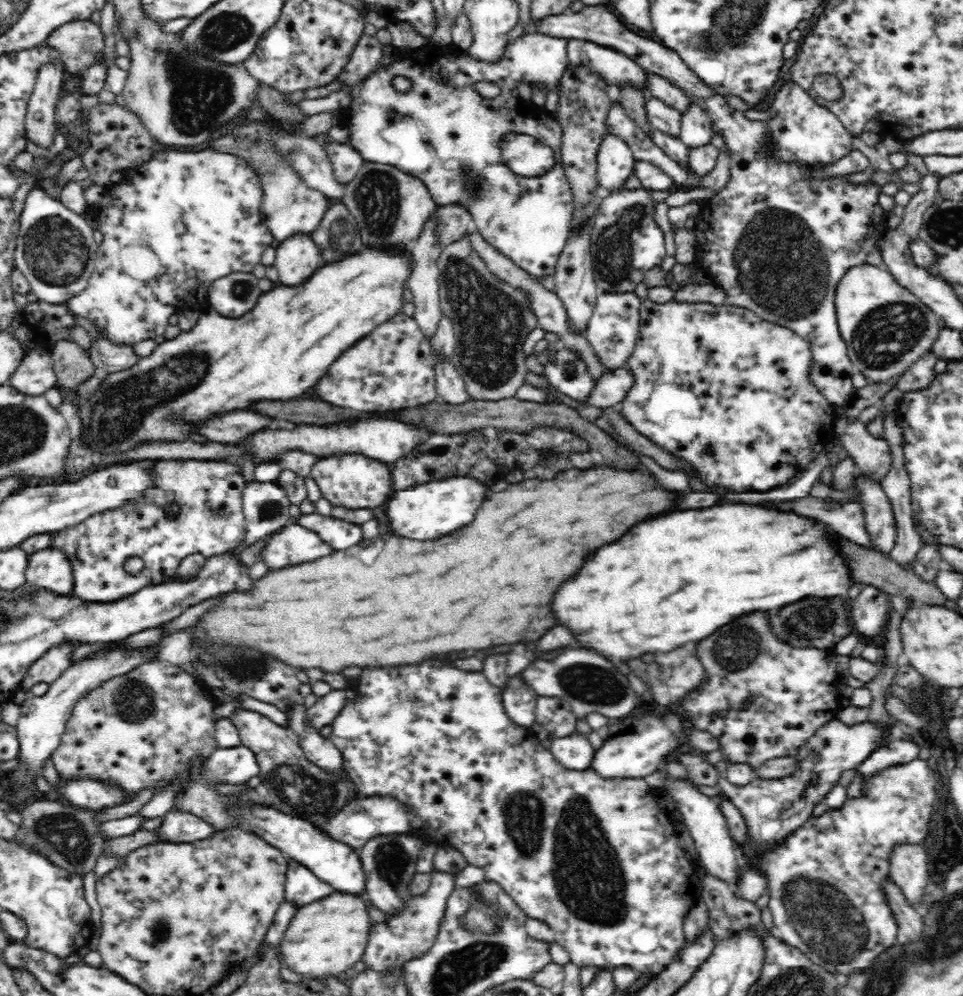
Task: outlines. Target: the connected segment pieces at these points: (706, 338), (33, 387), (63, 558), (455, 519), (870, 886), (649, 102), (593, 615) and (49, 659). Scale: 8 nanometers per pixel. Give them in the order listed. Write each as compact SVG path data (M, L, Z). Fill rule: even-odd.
M642 300L640 310L640 332L636 347L626 364L634 372L633 388L622 400L620 411L626 422L638 433L660 445L668 452L688 460L700 474L701 481L709 487L722 486L732 492L767 491L788 482L812 462L822 447L835 434L837 415L833 406L811 381L813 355L811 343L802 339L795 331L776 323L763 320L755 312L734 305L710 304L709 302L676 302L672 300L664 304L656 304L651 300Z
M34 348L30 352L26 352L19 368L10 377L10 385L14 386L16 390L25 396L44 395L47 390L56 388L56 382L52 356L42 348Z
M50 545L29 554L25 578L30 585L60 595L73 594L72 565L64 552Z
M458 476L450 480L430 481L414 484L408 490L393 491L388 500L387 515L392 534L406 538L440 538L454 532L454 528L464 528L476 516L476 510L486 500L490 486L468 476Z
M920 757L885 768L874 776L857 774L847 786L847 797L841 807L824 810L824 814L812 814L804 826L768 850L763 850L763 844L753 845L742 812L728 798L722 799L719 806L729 836L746 855L750 868L765 878L771 898L767 907L774 921L771 933L784 944L800 949L812 962L840 974L863 972L884 950L898 944L895 911L886 893L891 857L896 845L922 845L925 841L936 802L936 786L934 770Z
M652 97L645 100L645 110L650 127L660 130L669 136L680 136L681 114L675 107L669 107L659 98Z
M730 504L730 506L712 506L712 508L702 508L702 510L670 512L670 514L656 516L656 518L650 518L650 520L644 520L644 522L636 524L636 534L634 534L634 530L628 530L620 540L598 548L592 556L586 558L582 570L574 578L560 584L560 588L554 592L554 598L552 598L552 610L556 614L556 622L572 632L578 646L588 648L588 650L596 650L598 654L602 654L604 658L608 658L612 662L620 662L620 660L626 662L626 660L638 658L642 654L670 652L674 648L684 646L686 642L702 640L702 638L710 636L714 630L718 630L720 626L738 618L740 614L748 614L752 610L782 608L782 606L786 606L790 602L796 602L798 598L806 598L806 596L832 598L832 596L846 594L848 588L850 588L848 564L836 552L834 542L832 542L830 534L826 532L824 524L820 524L816 520L810 520L810 518L804 518L804 516L798 516L794 512L778 512L774 508Z
M64 642L64 644L48 650L36 662L33 662L32 666L29 666L20 686L25 690L26 699L33 696L30 690L34 684L54 682L72 664L71 653L76 647L76 645Z

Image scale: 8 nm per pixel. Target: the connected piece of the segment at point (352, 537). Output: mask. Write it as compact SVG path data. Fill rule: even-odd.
M317 512L302 513L299 517L292 517L291 523L298 523L300 526L316 531L324 542L328 542L336 550L346 550L362 542L360 525L331 516L323 516Z

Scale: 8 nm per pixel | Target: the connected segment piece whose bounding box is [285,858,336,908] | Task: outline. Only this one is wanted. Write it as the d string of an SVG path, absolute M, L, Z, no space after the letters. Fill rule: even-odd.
M288 858L285 871L285 901L297 908L319 901L336 892L332 885L320 881L308 868L297 860Z

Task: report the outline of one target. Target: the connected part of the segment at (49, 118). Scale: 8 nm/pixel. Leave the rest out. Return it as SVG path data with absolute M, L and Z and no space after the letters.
M44 65L37 74L35 86L27 104L25 137L40 148L52 148L57 132L56 104L62 87L64 66Z

